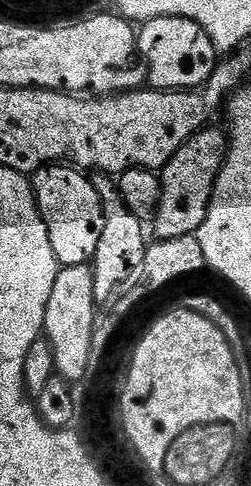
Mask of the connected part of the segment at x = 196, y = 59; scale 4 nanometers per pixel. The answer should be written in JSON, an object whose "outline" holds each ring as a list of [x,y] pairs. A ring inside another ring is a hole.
{"outline":[[[150,18],[140,27],[137,48],[147,71],[147,82],[155,90],[196,90],[213,75],[219,61],[219,51],[211,44],[211,36],[186,18]]]}

